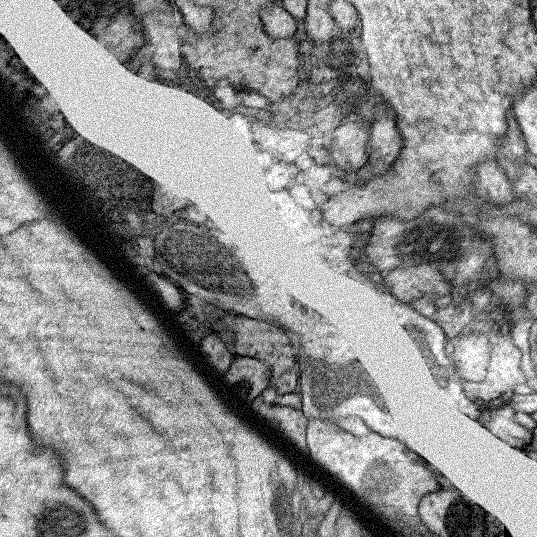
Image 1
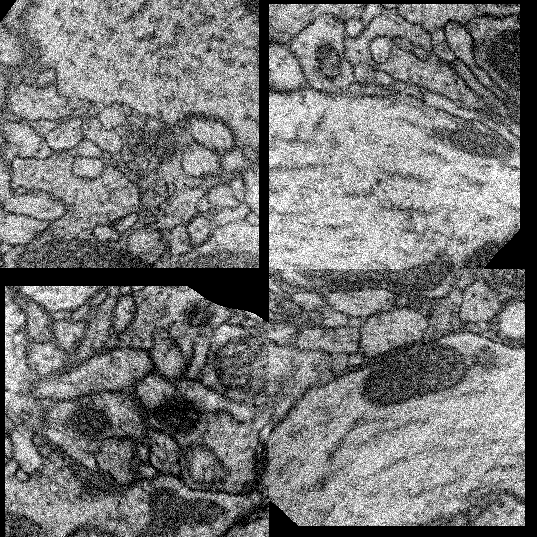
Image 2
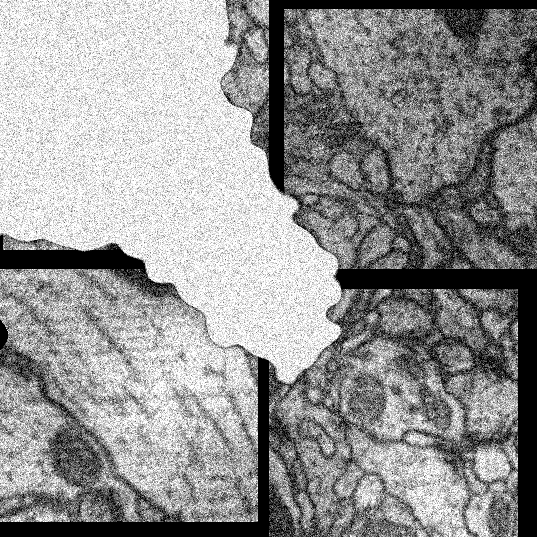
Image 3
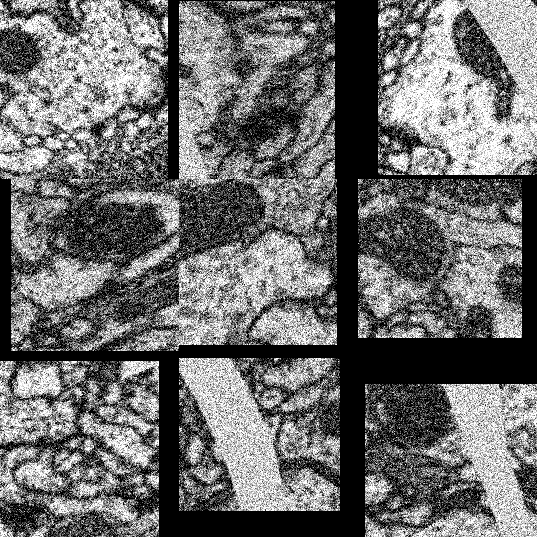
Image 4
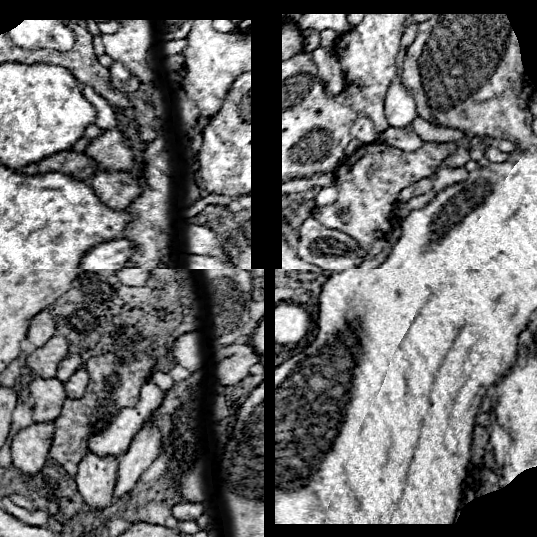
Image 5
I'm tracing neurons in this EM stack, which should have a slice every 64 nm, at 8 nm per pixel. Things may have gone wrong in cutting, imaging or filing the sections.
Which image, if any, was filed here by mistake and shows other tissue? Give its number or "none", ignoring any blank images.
4

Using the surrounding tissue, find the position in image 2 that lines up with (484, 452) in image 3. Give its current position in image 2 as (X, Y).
(266, 482)

